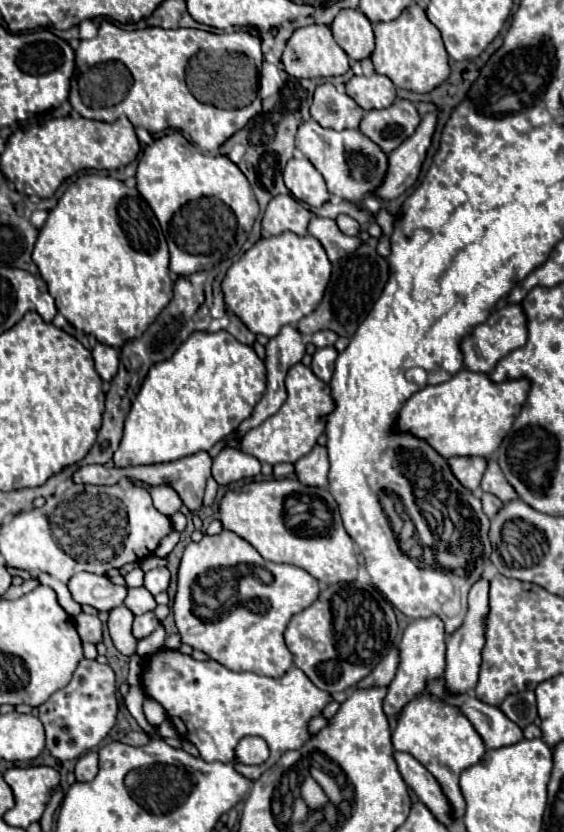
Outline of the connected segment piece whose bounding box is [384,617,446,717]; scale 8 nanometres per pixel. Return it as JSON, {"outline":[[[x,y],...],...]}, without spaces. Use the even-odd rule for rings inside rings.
{"outline":[[[438,617],[418,619],[412,621],[398,645],[400,665],[396,671],[396,677],[388,685],[388,693],[384,697],[384,713],[388,717],[400,715],[404,705],[410,703],[414,697],[426,693],[428,681],[440,678],[444,674],[444,655],[446,655],[446,635],[444,635],[444,623]]]}

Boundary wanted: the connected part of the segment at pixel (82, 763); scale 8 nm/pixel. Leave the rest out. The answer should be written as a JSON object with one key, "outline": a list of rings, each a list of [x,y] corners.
{"outline":[[[90,751],[76,761],[76,781],[92,781],[98,773],[98,753]]]}

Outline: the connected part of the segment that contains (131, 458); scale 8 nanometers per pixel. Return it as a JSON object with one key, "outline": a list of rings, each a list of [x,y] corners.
{"outline":[[[194,331],[194,335],[190,335],[190,339],[186,339],[186,343],[182,343],[182,347],[178,347],[178,351],[174,351],[170,359],[156,363],[148,371],[132,403],[132,409],[126,417],[124,437],[112,461],[118,467],[154,465],[154,463],[178,461],[198,451],[210,451],[212,445],[222,441],[244,419],[252,415],[264,391],[266,391],[266,367],[252,347],[242,345],[228,331],[218,331],[218,333]]]}

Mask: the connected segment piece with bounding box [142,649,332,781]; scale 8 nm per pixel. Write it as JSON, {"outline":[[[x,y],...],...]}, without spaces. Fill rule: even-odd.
{"outline":[[[160,649],[152,657],[146,659],[142,667],[142,687],[146,695],[156,699],[158,703],[164,705],[170,721],[174,723],[178,735],[182,739],[192,741],[198,751],[200,759],[212,763],[212,761],[222,761],[222,763],[232,763],[236,759],[234,747],[238,741],[246,735],[260,735],[268,747],[270,747],[270,757],[262,765],[244,765],[244,777],[250,781],[256,781],[266,769],[270,769],[284,751],[288,749],[298,749],[306,743],[310,733],[306,731],[306,725],[312,717],[320,715],[326,703],[332,701],[330,693],[318,689],[298,667],[292,667],[286,675],[272,679],[272,677],[262,677],[256,673],[236,673],[226,667],[222,667],[216,661],[196,661],[190,655],[182,655],[172,649]]]}

